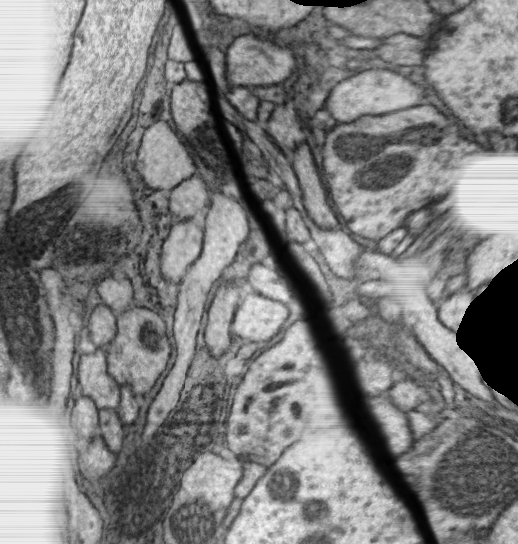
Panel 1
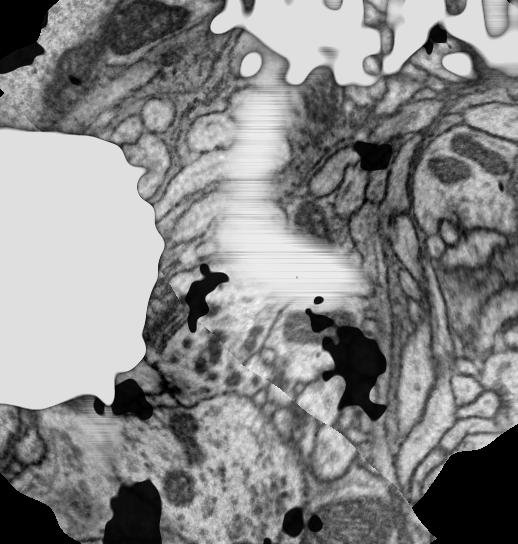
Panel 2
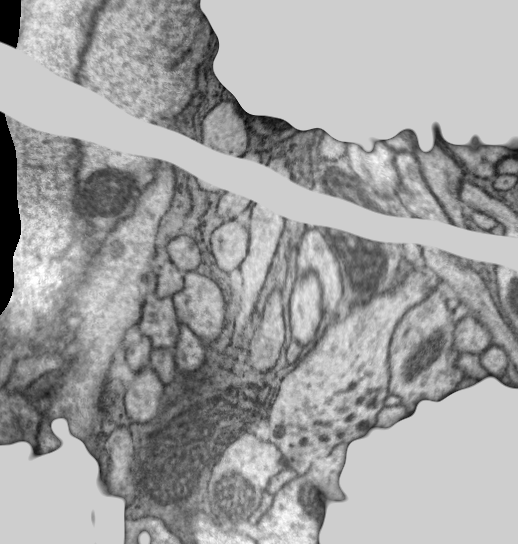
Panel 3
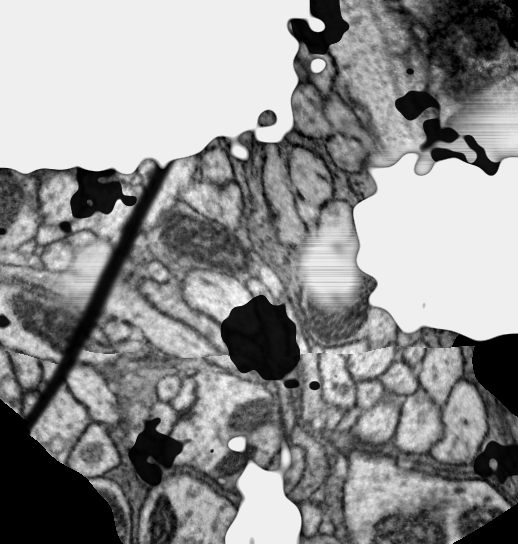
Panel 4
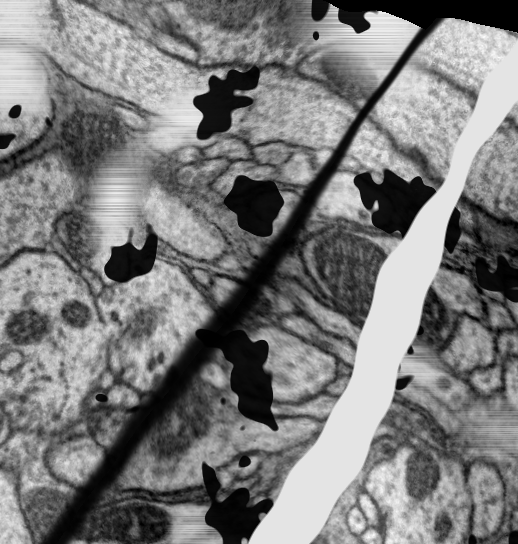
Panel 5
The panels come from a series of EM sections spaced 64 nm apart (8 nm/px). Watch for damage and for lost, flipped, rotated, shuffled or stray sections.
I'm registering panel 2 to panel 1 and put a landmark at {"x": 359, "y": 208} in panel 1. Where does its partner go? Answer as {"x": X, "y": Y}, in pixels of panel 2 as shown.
{"x": 428, "y": 192}

